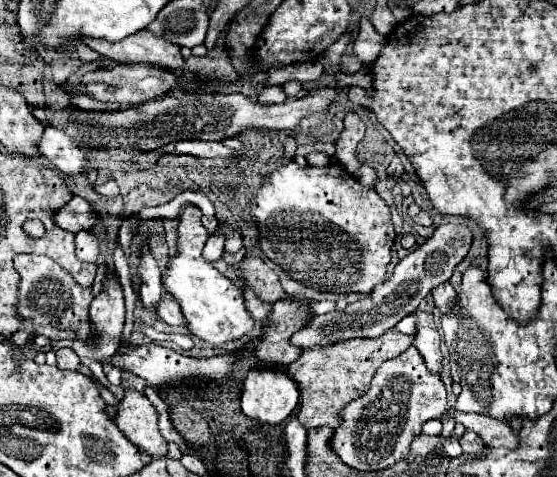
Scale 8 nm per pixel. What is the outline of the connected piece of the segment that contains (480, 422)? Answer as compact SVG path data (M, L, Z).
M448 409L448 415L456 419L456 423L462 423L466 429L478 433L486 447L508 447L514 449L518 447L518 435L512 433L508 423L490 419L488 415L478 415L478 413L462 413L458 409Z

